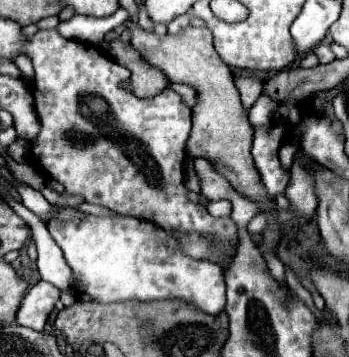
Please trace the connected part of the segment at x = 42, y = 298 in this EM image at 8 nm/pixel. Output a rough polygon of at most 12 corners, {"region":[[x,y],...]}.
{"region":[[38,281],[16,311],[16,323],[42,331],[58,287]]}

